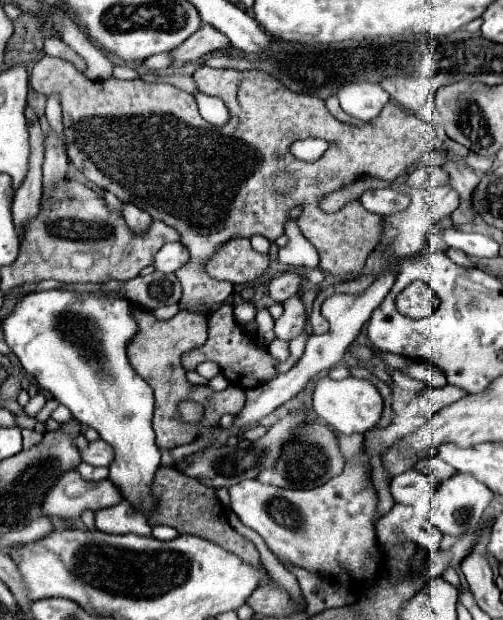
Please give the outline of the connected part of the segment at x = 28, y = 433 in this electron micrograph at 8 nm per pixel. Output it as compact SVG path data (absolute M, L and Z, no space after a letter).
M29 428L23 430L23 448L25 450L31 448L31 446L35 446L35 444L39 444L41 440L43 440L41 432L35 432L35 430L29 430Z

